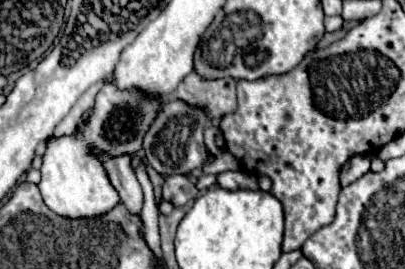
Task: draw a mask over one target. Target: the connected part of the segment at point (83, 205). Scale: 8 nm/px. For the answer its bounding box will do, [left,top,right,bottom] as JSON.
[39,77,167,219]

